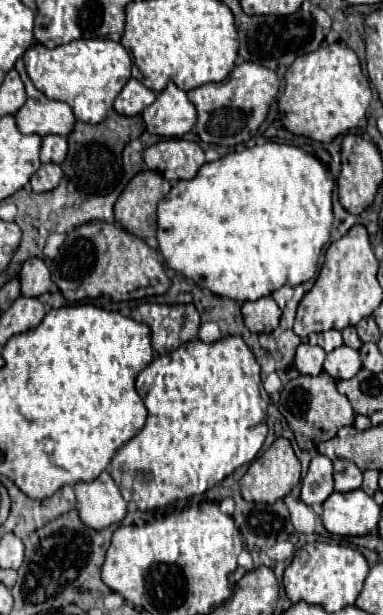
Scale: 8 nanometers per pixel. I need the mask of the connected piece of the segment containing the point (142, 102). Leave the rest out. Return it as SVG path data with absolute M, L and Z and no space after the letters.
M129 79L129 83L115 99L115 111L121 115L139 115L145 107L155 101L155 97L155 91L147 89L141 81Z

